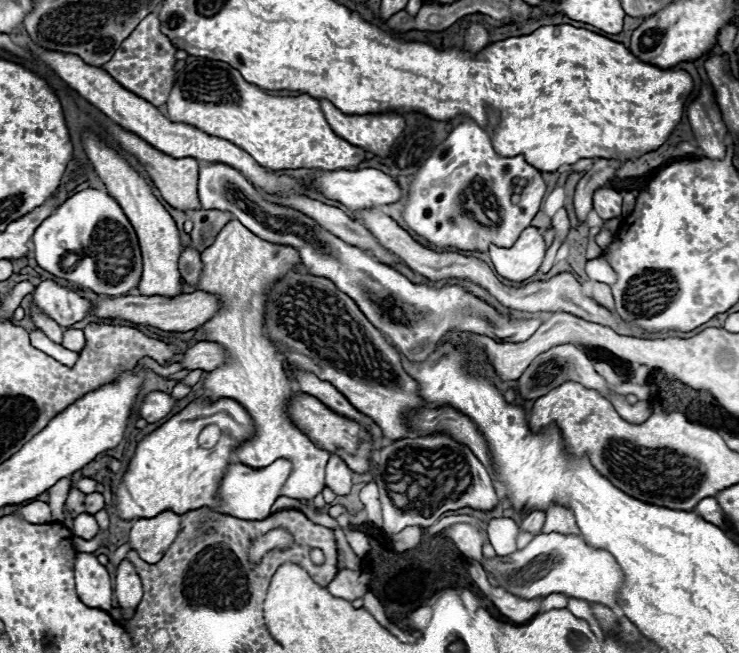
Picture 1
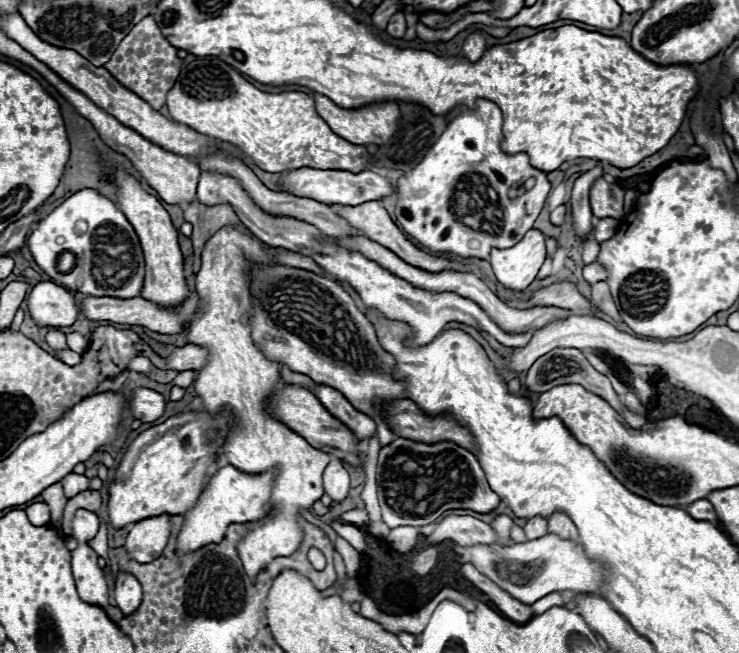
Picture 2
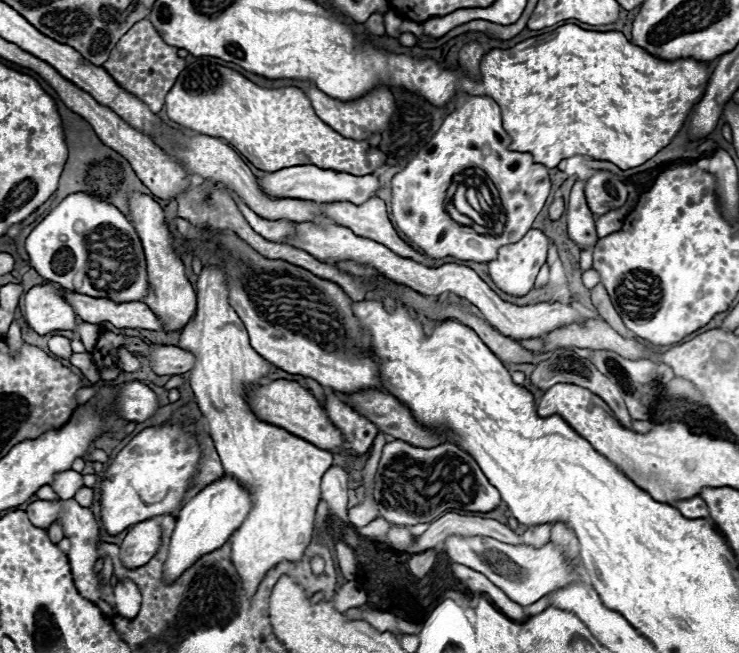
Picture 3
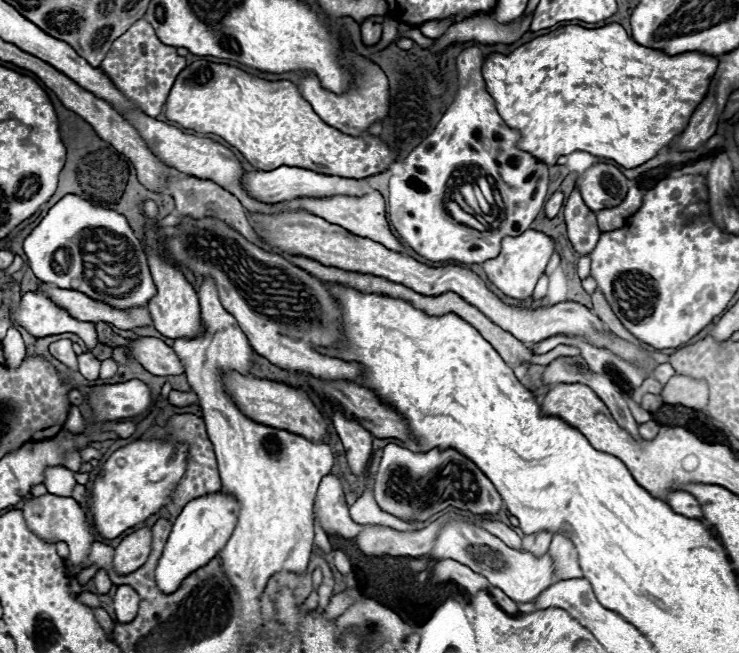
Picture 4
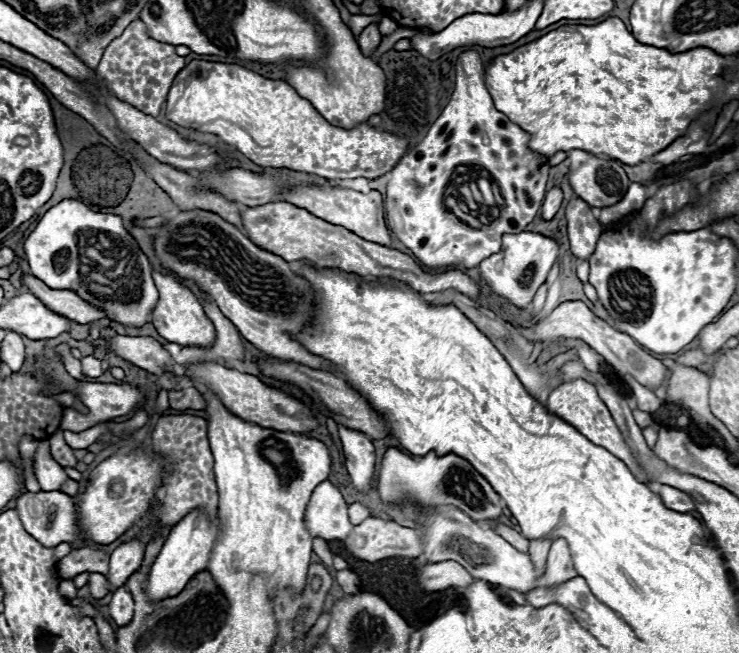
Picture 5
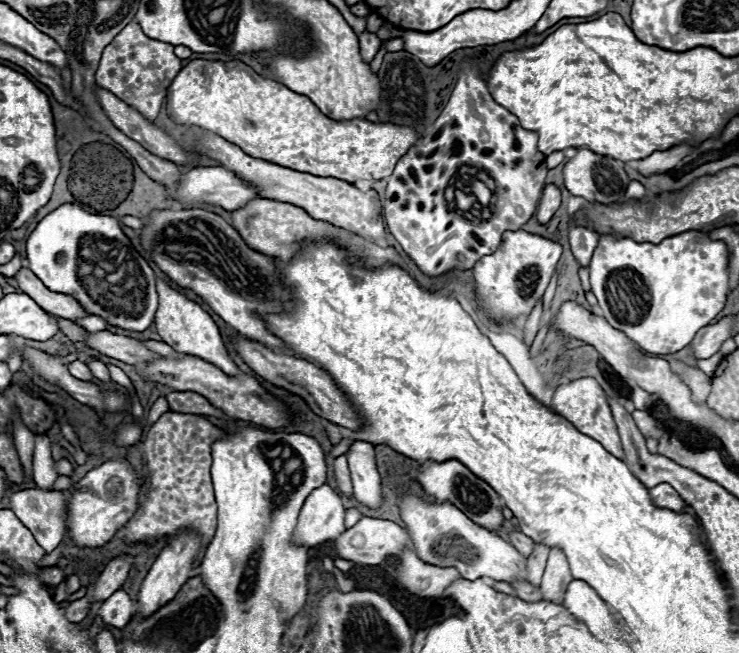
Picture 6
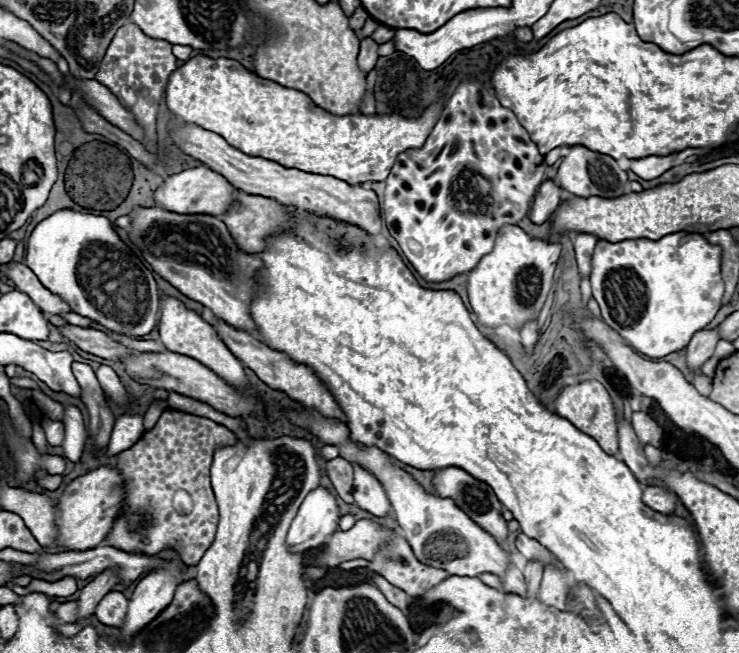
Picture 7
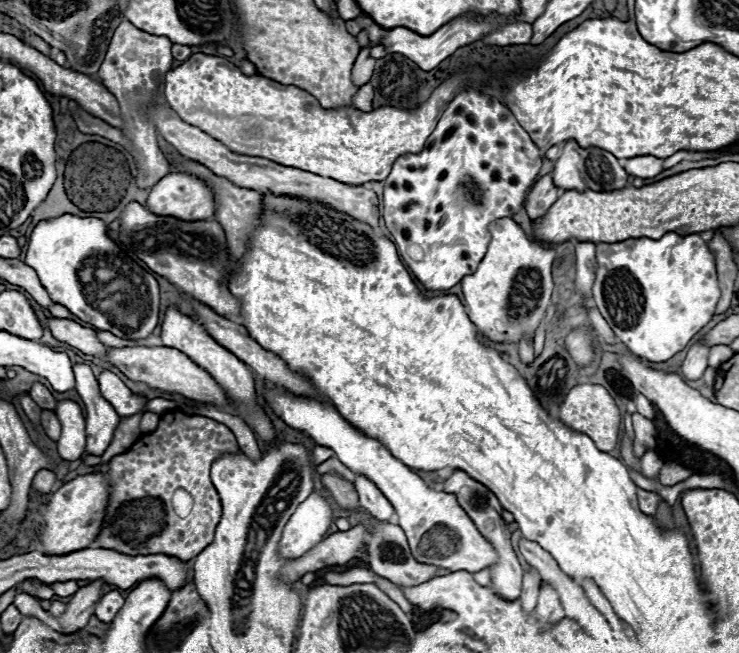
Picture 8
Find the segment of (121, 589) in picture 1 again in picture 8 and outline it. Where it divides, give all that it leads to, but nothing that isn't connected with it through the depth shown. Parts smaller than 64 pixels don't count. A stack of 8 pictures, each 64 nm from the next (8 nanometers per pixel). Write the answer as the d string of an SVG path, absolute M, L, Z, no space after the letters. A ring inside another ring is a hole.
M118 590L106 592L106 594L98 600L94 614L96 614L98 620L102 620L102 622L110 622L110 620L116 616L116 612L122 608L122 604L124 604L124 596L122 596Z

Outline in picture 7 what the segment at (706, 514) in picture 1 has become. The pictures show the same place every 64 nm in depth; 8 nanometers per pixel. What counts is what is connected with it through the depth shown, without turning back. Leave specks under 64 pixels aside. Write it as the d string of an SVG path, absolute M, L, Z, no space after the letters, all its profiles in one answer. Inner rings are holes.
M644 488L642 490L642 502L652 508L654 512L662 512L662 514L670 514L676 506L676 494L666 494L660 488Z

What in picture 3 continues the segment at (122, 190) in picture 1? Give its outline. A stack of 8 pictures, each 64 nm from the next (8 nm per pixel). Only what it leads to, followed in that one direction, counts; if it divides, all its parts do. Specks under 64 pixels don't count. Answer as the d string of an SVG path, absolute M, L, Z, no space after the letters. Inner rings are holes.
M132 194L132 198L128 202L130 202L130 218L144 244L146 262L148 262L150 292L148 292L148 298L144 298L144 302L160 318L164 332L180 332L192 322L192 318L196 314L196 292L184 274L182 260L174 252L172 234L168 232L160 204L154 202L146 194Z

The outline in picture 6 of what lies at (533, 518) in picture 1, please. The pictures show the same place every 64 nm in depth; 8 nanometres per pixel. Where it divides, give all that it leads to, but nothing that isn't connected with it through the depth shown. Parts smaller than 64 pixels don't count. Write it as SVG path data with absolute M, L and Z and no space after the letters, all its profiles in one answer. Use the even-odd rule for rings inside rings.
M538 544L538 546L536 546L536 554L532 554L532 558L528 558L528 562L526 562L526 580L528 580L532 586L540 586L548 552L550 552L548 546Z

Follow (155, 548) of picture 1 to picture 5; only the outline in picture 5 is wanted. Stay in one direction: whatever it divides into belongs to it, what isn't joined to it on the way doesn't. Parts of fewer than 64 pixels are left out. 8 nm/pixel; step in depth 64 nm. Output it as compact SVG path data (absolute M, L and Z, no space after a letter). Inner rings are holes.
M140 538L118 546L110 556L110 566L106 574L108 592L114 592L120 586L124 586L124 582L140 568L142 558L144 558L144 544Z

